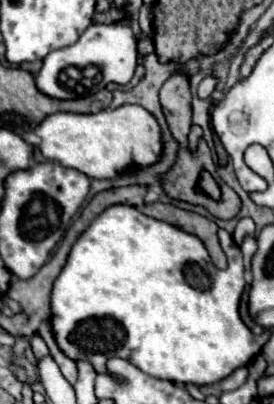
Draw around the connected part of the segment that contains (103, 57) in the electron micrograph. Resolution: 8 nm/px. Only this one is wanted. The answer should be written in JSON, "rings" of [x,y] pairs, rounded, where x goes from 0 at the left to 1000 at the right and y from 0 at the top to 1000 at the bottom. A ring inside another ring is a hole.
{"rings":[[[467,54],[401,59],[401,64],[336,59],[328,69],[307,74],[307,84],[263,114],[182,129],[161,144],[146,178],[124,188],[124,203],[139,223],[182,243],[212,243],[212,248],[314,243],[336,228],[350,228],[358,213],[394,213],[409,203],[416,208],[474,203],[496,168],[496,139],[504,139],[504,119],[496,119],[496,99]],[[321,163],[343,163],[358,173],[350,203],[336,203],[328,218],[299,208],[299,173]]]}

